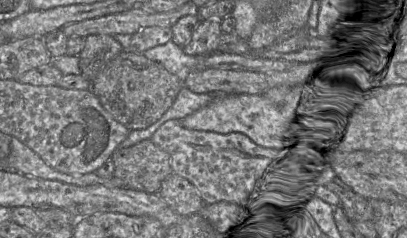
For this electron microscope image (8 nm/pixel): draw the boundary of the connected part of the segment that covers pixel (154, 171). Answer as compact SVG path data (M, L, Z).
M151 139L142 140L133 146L116 149L111 156L114 163L114 176L123 182L123 188L158 193L163 180L173 171L171 156Z

